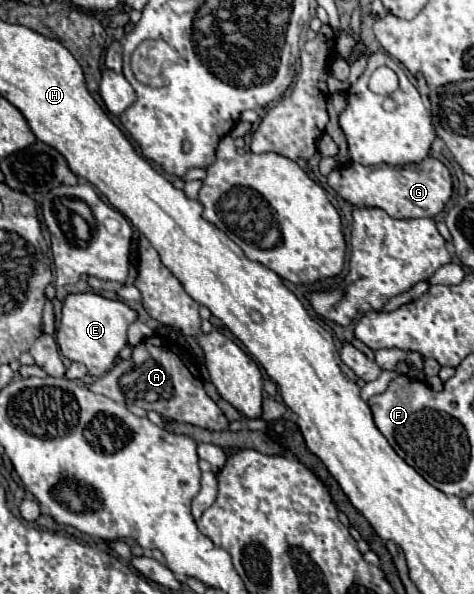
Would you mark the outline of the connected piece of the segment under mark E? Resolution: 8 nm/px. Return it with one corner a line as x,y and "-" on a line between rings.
94,292
68,294
62,300
62,318
56,330
56,342
68,360
82,362
90,376
102,376
114,366
118,352
128,344
126,330
136,320
138,312
120,300
110,300

